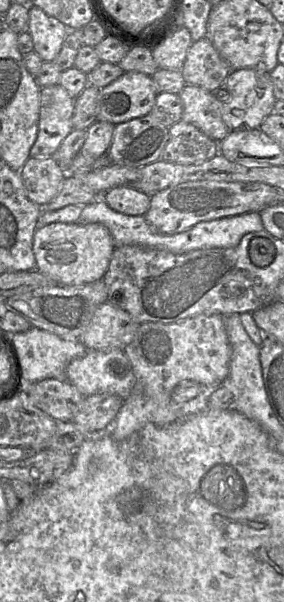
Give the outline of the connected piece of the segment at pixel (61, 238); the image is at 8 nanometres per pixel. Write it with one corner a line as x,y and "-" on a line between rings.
50,223
38,226
32,250
36,269
57,284
79,286
102,279
115,249
109,230
102,224

